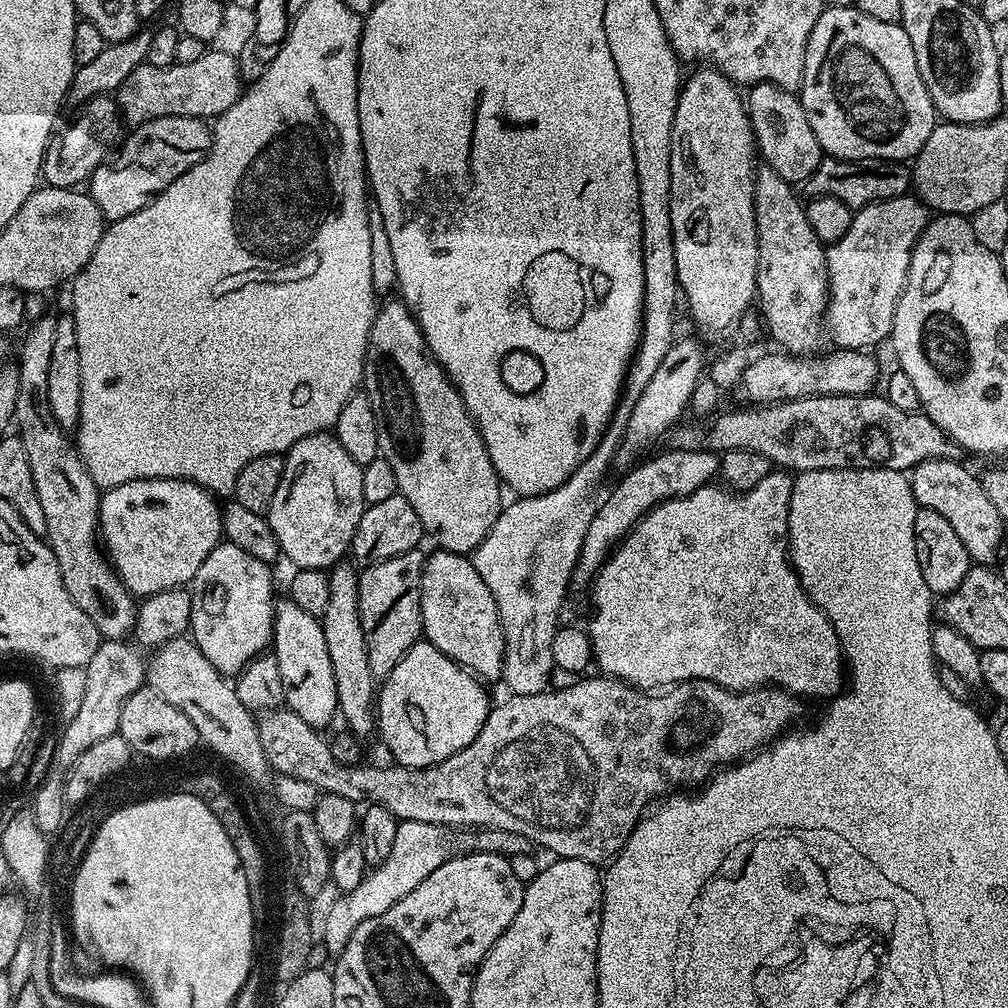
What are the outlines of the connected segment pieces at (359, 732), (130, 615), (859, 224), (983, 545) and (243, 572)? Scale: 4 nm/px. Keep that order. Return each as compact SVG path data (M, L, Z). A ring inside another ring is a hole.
M341 562L328 572L330 578L330 603L326 605L326 614L319 617L322 630L326 634L326 647L330 649L330 666L334 666L334 686L338 690L338 712L346 723L347 731L357 738L365 738L377 731L378 712L374 707L374 697L378 692L378 680L373 676L366 650L366 634L362 630L360 617L360 577L357 569L352 569L348 562Z
M45 314L23 333L20 360L16 364L18 402L14 428L22 446L26 446L30 474L34 474L34 490L38 490L46 514L46 543L58 562L70 598L98 626L104 640L122 640L133 635L138 604L120 581L102 547L99 537L102 489L90 478L73 441L54 418L54 410L50 410L50 358L56 321L55 315Z
M905 194L889 200L876 200L853 215L850 230L846 230L840 240L827 245L828 299L822 320L826 325L827 339L829 336L836 348L872 350L875 349L875 344L880 344L883 340L885 343L891 337L894 314L910 270L912 251L929 219L929 209L915 195Z
M927 460L916 465L910 472L912 493L919 507L938 510L938 514L954 526L962 546L966 546L969 561L980 566L992 566L1001 555L1000 543L1004 540L1006 522L998 514L994 502L990 502L980 484L980 476L962 465L960 460Z
M221 542L206 557L206 562L198 566L198 574L190 585L192 594L191 639L196 641L198 650L210 658L210 666L214 666L223 676L235 678L244 671L251 660L261 655L271 645L272 623L276 617L276 600L272 596L272 571L269 565L263 564L254 554L246 554L246 550L238 550L238 546Z

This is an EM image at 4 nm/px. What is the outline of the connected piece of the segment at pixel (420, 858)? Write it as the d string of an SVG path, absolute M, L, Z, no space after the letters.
M401 820L396 825L393 847L390 854L380 865L375 865L354 890L339 895L322 918L321 937L324 950L335 958L345 948L345 942L350 938L358 925L366 918L378 917L390 910L395 902L400 901L424 881L430 874L456 856L470 852L498 853L502 856L514 854L535 855L538 846L532 839L517 831L502 830L501 828L481 827L477 830L457 830L449 825L414 822Z

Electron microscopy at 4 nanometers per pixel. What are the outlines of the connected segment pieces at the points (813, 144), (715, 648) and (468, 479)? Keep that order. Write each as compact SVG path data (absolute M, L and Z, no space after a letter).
M754 84L747 89L746 107L763 163L778 170L778 174L793 186L807 182L814 170L818 170L822 153L814 130L810 130L810 122L806 122L806 110L802 110L799 95L782 90L777 84Z
M774 470L766 478L762 478L758 486L745 492L737 492L727 486L715 488L715 483L709 482L694 490L694 494L679 496L651 508L612 549L608 559L591 581L592 604L596 609L592 612L592 621L586 624L586 631L592 639L595 667L600 667L597 669L603 675L612 676L615 680L622 680L641 690L660 690L687 680L709 680L732 692L748 692L751 688L775 686L798 698L831 698L837 695L846 684L846 665L844 651L840 649L840 639L828 615L810 599L801 586L788 554L788 511L792 482L793 477L787 471Z
M399 298L385 299L377 307L376 317L372 319L364 359L362 392L368 397L378 422L380 455L390 462L394 478L398 478L397 493L410 502L418 514L423 531L429 537L432 535L443 551L461 554L473 552L482 538L490 534L490 526L494 526L500 516L502 481L496 474L496 465L490 462L482 434L466 410L459 387L444 373L444 367L428 349L426 338L412 311Z

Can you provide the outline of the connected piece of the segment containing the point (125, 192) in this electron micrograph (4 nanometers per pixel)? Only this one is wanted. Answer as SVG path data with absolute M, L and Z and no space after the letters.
M163 116L154 118L145 124L137 124L131 129L128 137L123 137L119 145L120 153L116 157L105 159L102 164L93 170L90 179L90 195L98 210L104 215L105 221L121 220L138 210L142 210L160 192L170 186L186 170L190 170L202 158L212 151L211 127L199 116Z

